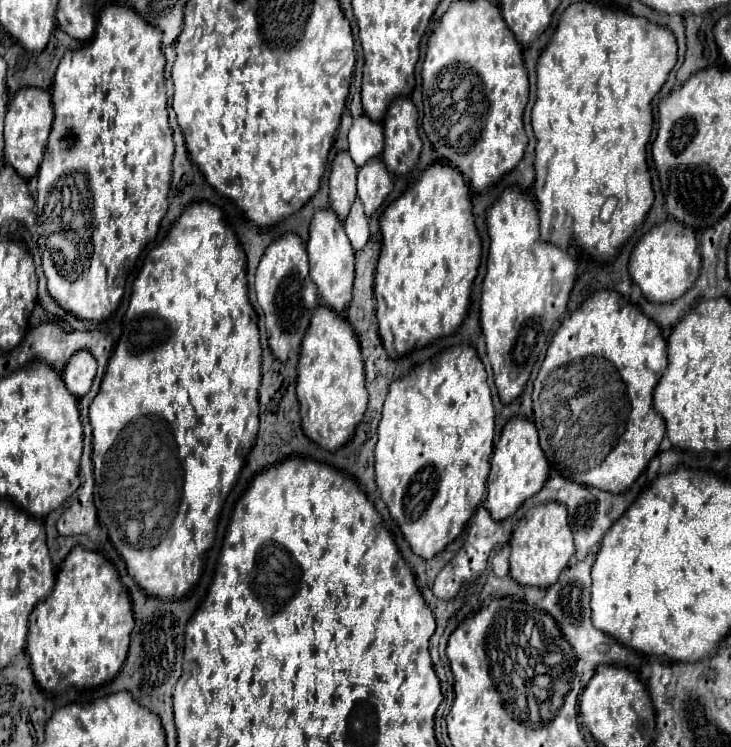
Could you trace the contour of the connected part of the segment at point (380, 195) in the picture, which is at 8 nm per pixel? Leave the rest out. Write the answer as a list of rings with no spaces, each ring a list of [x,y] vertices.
[[[380,158],[372,160],[372,164],[364,164],[364,168],[358,170],[358,196],[368,216],[372,216],[372,212],[386,200],[390,192],[392,178]]]

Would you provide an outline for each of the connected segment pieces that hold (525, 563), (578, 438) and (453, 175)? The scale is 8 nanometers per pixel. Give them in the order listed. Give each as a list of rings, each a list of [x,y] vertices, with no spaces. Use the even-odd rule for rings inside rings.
[[[560,502],[536,504],[526,510],[520,518],[512,540],[510,540],[510,576],[522,586],[538,586],[548,588],[552,586],[560,572],[568,566],[574,554],[572,532],[568,526],[566,508]]]
[[[612,290],[596,292],[584,300],[554,334],[534,380],[534,424],[548,462],[566,480],[614,494],[624,492],[648,466],[650,458],[659,453],[660,442],[666,434],[662,416],[652,408],[652,392],[664,370],[666,340],[660,328],[638,306]]]
[[[442,162],[426,166],[420,178],[380,216],[382,248],[374,278],[376,318],[380,338],[392,358],[406,354],[412,348],[422,348],[440,336],[452,334],[466,318],[470,304],[470,290],[480,266],[482,244],[474,228],[470,188],[458,168]]]

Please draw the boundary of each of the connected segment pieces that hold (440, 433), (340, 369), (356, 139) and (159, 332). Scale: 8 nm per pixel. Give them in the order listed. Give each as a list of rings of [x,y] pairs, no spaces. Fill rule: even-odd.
[[[454,346],[448,352],[440,354],[436,360],[426,360],[418,368],[414,368],[408,376],[402,376],[400,380],[392,382],[392,388],[388,390],[384,408],[382,408],[382,420],[378,424],[378,444],[376,444],[376,484],[380,490],[382,500],[386,502],[390,516],[398,522],[406,542],[410,544],[412,552],[422,556],[422,558],[432,558],[440,550],[444,550],[464,528],[464,524],[472,518],[474,510],[482,504],[484,492],[486,492],[486,476],[490,472],[490,458],[494,450],[494,408],[492,408],[492,396],[490,388],[486,384],[486,370],[484,364],[480,362],[476,350],[472,346]]]
[[[322,304],[312,314],[308,336],[304,336],[304,344],[300,346],[296,396],[300,402],[304,434],[324,450],[336,450],[346,444],[366,412],[368,392],[364,386],[360,342],[348,320]]]
[[[366,114],[354,120],[354,124],[348,130],[348,142],[350,142],[350,156],[356,166],[362,166],[366,160],[380,156],[382,152],[382,126],[374,120],[370,120]]]
[[[192,202],[184,208],[182,216],[172,224],[168,236],[160,244],[160,248],[152,250],[150,264],[144,264],[142,272],[134,280],[132,296],[128,310],[124,314],[124,332],[114,348],[112,360],[108,362],[100,392],[96,400],[90,404],[90,424],[94,428],[94,502],[98,508],[98,518],[106,526],[112,544],[120,552],[126,562],[128,574],[138,582],[144,592],[158,598],[182,598],[200,578],[204,554],[212,548],[216,538],[216,522],[222,504],[232,490],[240,468],[254,444],[258,432],[258,388],[260,388],[260,364],[262,364],[262,346],[258,334],[256,312],[248,300],[248,284],[246,284],[246,254],[234,234],[234,230],[226,224],[222,210],[208,202]]]

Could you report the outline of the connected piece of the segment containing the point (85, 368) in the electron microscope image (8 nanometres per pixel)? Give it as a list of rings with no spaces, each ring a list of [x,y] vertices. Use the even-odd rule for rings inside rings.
[[[80,350],[72,356],[72,360],[68,360],[66,368],[64,368],[64,382],[66,382],[66,388],[76,396],[76,398],[82,398],[84,394],[88,394],[90,386],[92,386],[92,380],[96,376],[96,358],[86,352],[86,350]]]

